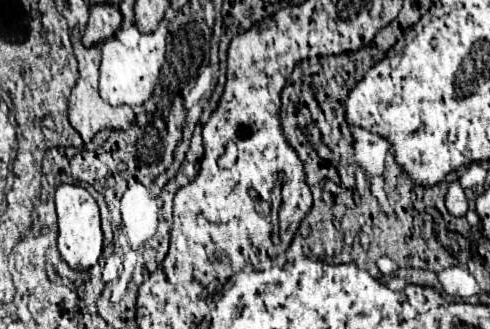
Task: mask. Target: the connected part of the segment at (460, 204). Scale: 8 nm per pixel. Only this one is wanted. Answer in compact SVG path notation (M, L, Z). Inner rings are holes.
M458 180L450 182L448 192L446 192L446 208L452 216L464 216L468 210L468 202L464 196L464 188L460 186Z

